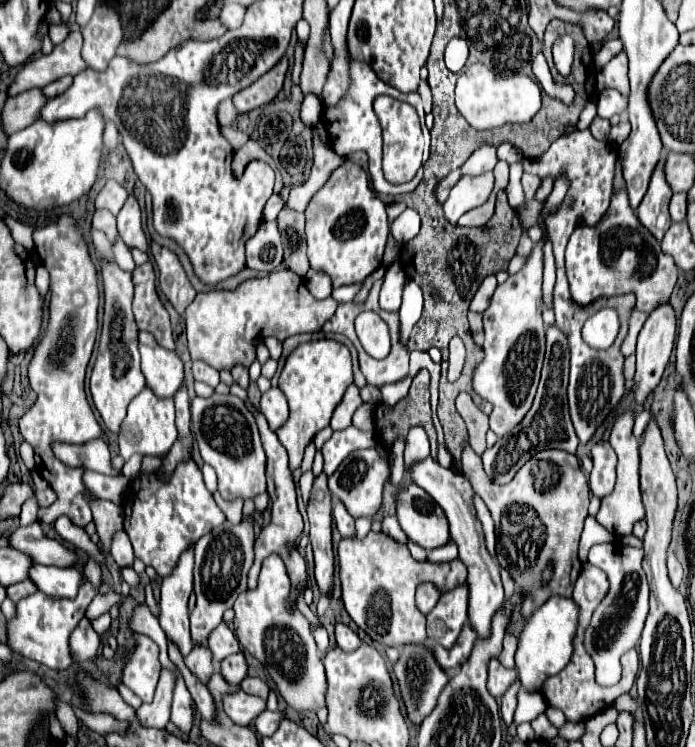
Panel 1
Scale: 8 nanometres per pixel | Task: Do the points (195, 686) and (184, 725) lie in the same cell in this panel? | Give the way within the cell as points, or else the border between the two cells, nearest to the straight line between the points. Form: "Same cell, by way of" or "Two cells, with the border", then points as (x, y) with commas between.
Two cells, with the border (177, 672), (180, 673), (180, 675), (183, 677), (187, 690), (189, 690), (189, 692), (191, 693), (192, 701)

